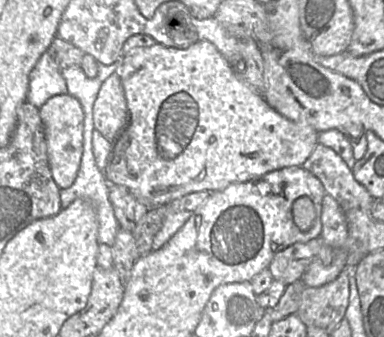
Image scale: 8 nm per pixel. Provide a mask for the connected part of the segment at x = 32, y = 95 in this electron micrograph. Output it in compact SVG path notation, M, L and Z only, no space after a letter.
M47 49L29 75L29 89L27 102L37 109L55 95L67 94L66 81L61 75L58 65L55 64Z

